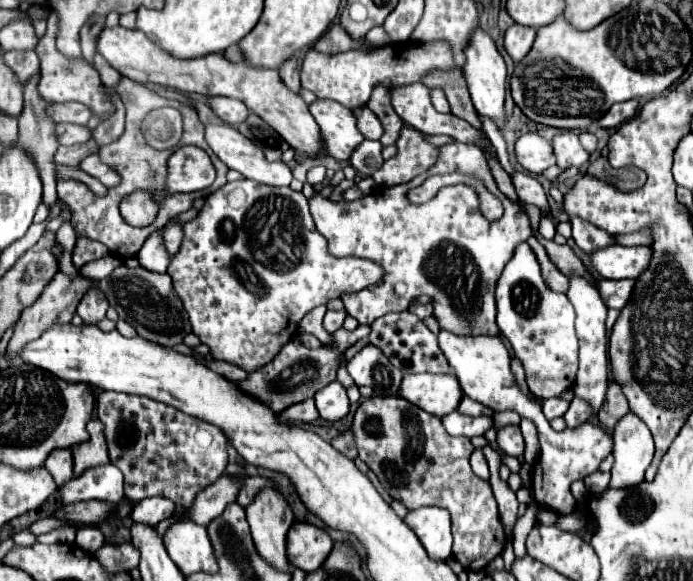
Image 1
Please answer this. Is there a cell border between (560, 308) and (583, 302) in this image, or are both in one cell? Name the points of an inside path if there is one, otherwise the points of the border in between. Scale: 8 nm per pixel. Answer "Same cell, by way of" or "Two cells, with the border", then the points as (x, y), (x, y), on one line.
Two cells, with the border (566, 294), (566, 296), (569, 298), (569, 301), (571, 301), (576, 311), (575, 329), (579, 342), (579, 366), (577, 378), (573, 387)

